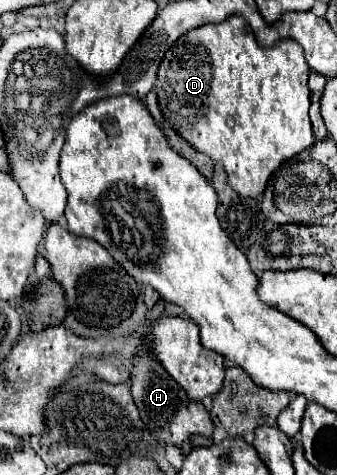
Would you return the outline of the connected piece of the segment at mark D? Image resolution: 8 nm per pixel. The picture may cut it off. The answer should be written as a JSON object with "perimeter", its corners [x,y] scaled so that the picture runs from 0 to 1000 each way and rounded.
{"perimeter":[[[685,34],[680,42],[668,46],[650,46],[650,51],[602,51],[596,59],[579,59],[579,63],[561,63],[549,76],[531,76],[525,88],[496,105],[496,114],[484,118],[484,131],[472,139],[472,156],[466,156],[466,173],[460,173],[460,189],[466,189],[466,202],[472,202],[472,227],[484,236],[484,244],[507,257],[507,265],[573,307],[585,312],[591,320],[614,324],[632,341],[656,341],[668,349],[668,362],[674,362],[674,379],[680,379],[680,392],[721,417],[763,417],[780,408],[786,392],[792,392],[792,379],[804,375],[810,358],[822,349],[834,349],[852,333],[875,328],[881,320],[899,320],[905,312],[917,312],[935,291],[929,291],[929,278],[923,278],[923,253],[917,253],[917,181],[911,181],[911,164],[917,164],[917,139],[911,139],[911,126],[899,118],[899,101],[875,93],[869,80],[846,80],[846,84],[828,84],[822,93],[810,97],[774,97],[763,88],[763,80],[751,76],[751,63],[739,59],[739,51],[727,46],[721,34]]]}

